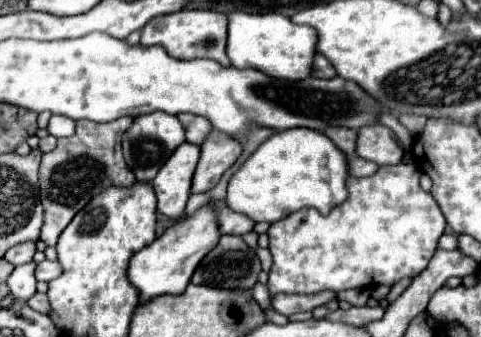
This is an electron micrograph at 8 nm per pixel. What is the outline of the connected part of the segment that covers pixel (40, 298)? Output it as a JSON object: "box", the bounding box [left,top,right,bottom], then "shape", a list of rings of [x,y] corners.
{"box":[27,294,49,314],"shape":[[[33,294],[29,300],[27,300],[27,306],[37,310],[37,312],[43,312],[43,314],[49,314],[49,302],[47,302],[47,296],[45,294]]]}

